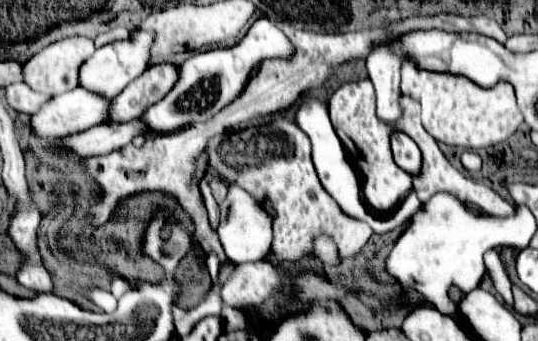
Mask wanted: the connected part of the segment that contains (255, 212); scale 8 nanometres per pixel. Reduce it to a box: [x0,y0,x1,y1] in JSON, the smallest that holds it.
[217,186,272,264]

